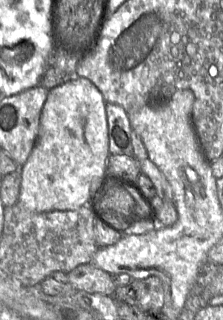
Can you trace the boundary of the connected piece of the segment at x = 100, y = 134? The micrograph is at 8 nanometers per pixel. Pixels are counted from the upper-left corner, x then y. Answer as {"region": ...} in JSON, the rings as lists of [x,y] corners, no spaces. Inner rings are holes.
{"region":[[[83,77],[49,90],[35,146],[27,162],[19,168],[22,181],[17,205],[35,213],[71,211],[87,206],[96,219],[96,203],[110,179],[106,104],[98,88]]]}

